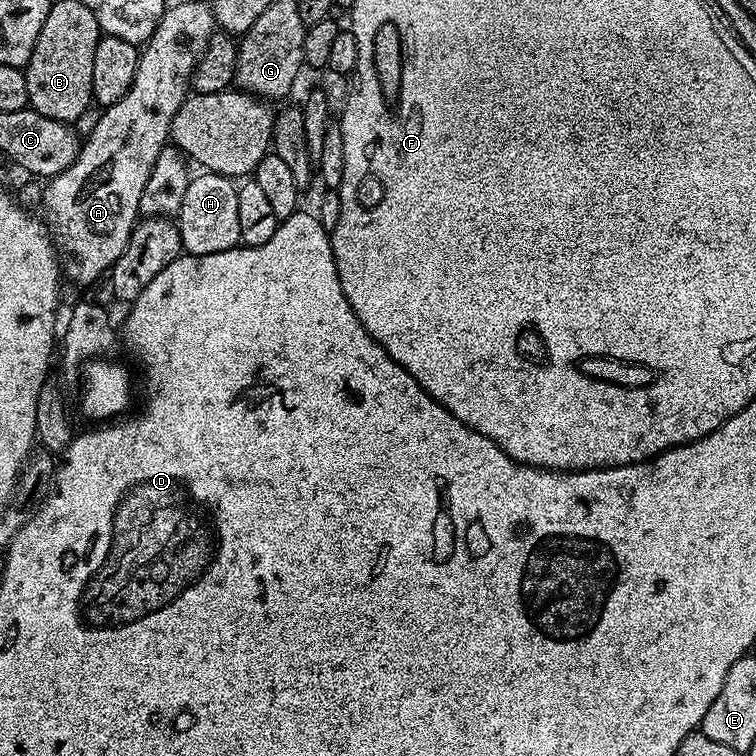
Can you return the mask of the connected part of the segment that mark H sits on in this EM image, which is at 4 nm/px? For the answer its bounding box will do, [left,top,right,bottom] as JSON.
[174,170,240,256]

